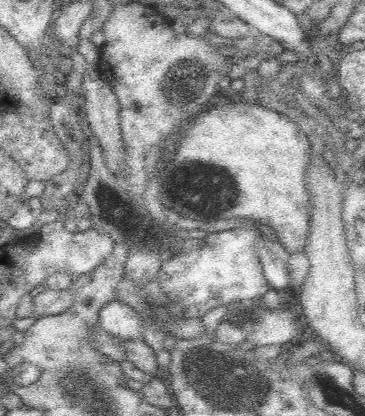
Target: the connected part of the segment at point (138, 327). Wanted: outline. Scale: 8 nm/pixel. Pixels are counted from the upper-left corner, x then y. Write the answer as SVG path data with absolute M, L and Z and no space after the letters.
M118 300L108 302L98 316L98 328L110 332L120 340L142 340L142 320L140 314Z

